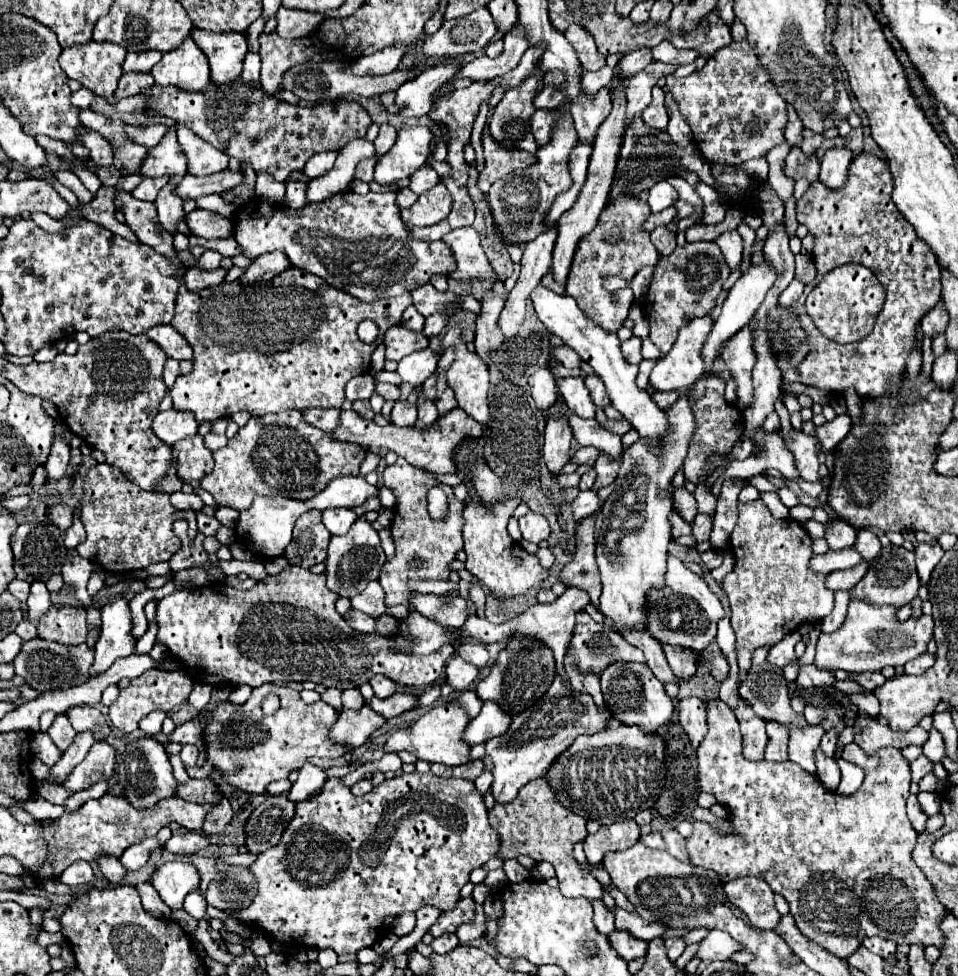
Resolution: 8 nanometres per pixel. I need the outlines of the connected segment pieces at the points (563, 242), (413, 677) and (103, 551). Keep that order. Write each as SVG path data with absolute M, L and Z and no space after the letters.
M626 80L624 82L614 82L612 86L612 112L606 118L606 122L602 122L596 140L592 144L592 156L590 156L590 168L588 168L588 178L586 184L582 186L574 206L558 220L558 238L556 238L556 246L554 246L554 256L552 256L552 276L554 282L564 286L568 280L568 272L572 266L572 256L576 252L576 244L590 234L590 230L594 230L594 226L598 224L598 218L606 206L608 200L608 190L612 184L612 176L614 176L614 168L616 168L616 160L618 160L618 152L620 152L620 144L622 144L622 126L624 126L624 112L626 112L626 98L624 98L624 88L626 88Z
M294 564L286 566L276 576L268 576L264 582L258 582L250 590L236 590L226 586L224 582L176 590L174 594L158 600L156 644L164 644L168 654L194 682L210 684L214 688L238 684L248 684L256 688L264 682L284 684L312 680L314 684L346 690L358 688L360 684L368 682L372 674L384 674L386 678L404 686L434 686L442 680L446 662L454 654L454 646L446 644L440 650L422 658L392 652L392 636L380 636L378 632L354 632L346 624L346 620L334 610L336 598L338 596L326 588L324 574L314 574L308 568Z
M96 464L86 474L84 484L84 502L80 520L86 528L86 540L78 544L76 552L82 558L92 560L94 564L102 564L104 570L126 574L136 568L144 568L146 564L170 560L176 548L182 546L180 538L172 532L174 520L186 520L190 524L188 538L194 540L198 534L196 526L196 512L192 510L178 510L170 504L170 494L154 494L134 486L122 470L110 464Z

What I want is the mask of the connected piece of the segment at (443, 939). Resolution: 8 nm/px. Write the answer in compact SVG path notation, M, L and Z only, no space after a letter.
M442 934L440 938L434 938L434 942L432 942L432 948L434 948L434 952L438 952L438 954L446 954L446 952L454 950L456 946L458 946L456 934Z

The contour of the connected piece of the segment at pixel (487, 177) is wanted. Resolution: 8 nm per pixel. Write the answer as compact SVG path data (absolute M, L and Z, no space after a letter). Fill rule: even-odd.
M488 132L482 134L482 146L484 146L484 156L486 156L486 166L478 178L478 188L488 194L490 186L502 178L508 172L514 170L522 170L530 164L534 164L536 156L526 154L526 152L518 152L518 150L504 150L500 148Z

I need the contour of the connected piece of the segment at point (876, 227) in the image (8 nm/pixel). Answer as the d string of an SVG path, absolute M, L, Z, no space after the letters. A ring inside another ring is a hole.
M860 154L852 160L848 182L842 190L834 192L824 184L814 182L796 204L798 222L808 226L814 234L812 260L818 274L810 284L806 284L802 296L794 304L794 314L798 314L802 328L810 334L810 354L806 354L800 364L792 364L788 358L782 358L782 354L776 356L776 366L782 370L782 378L786 382L800 382L832 394L844 394L848 388L854 388L860 398L878 398L890 396L888 386L906 374L906 362L914 348L916 328L928 310L941 300L941 268L930 246L914 234L914 228L894 206L890 198L892 184L894 178L884 160ZM848 262L864 264L878 276L886 290L886 304L866 338L854 344L834 344L814 328L804 310L804 300L828 270Z

